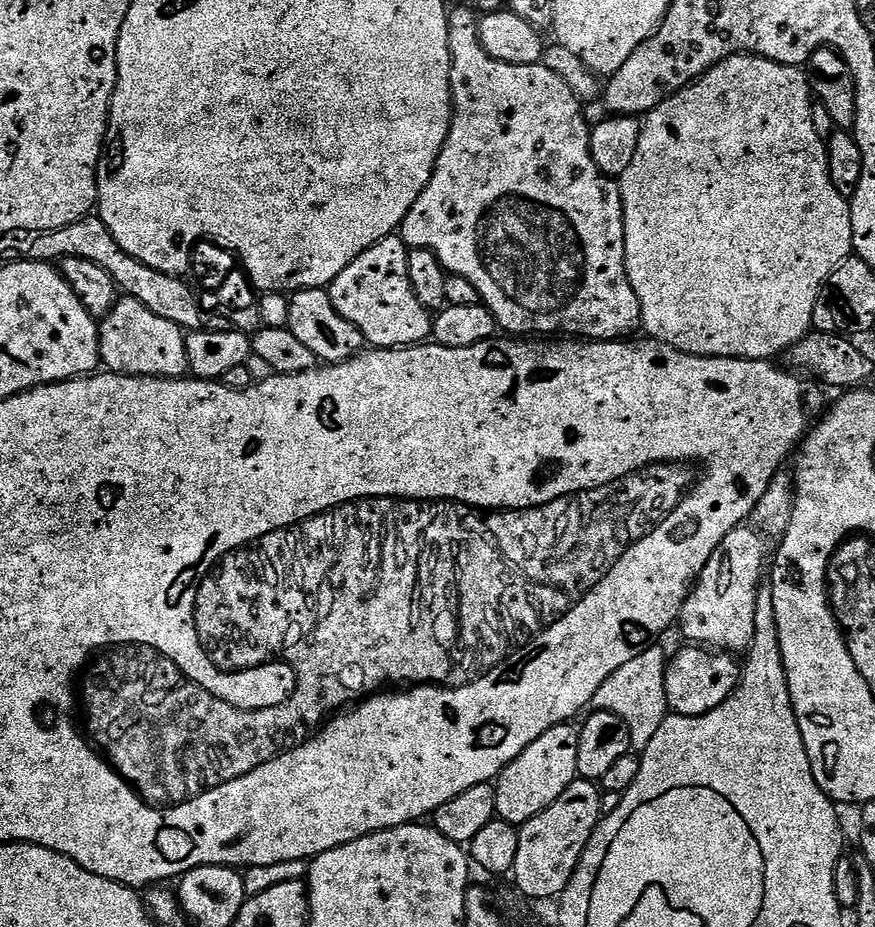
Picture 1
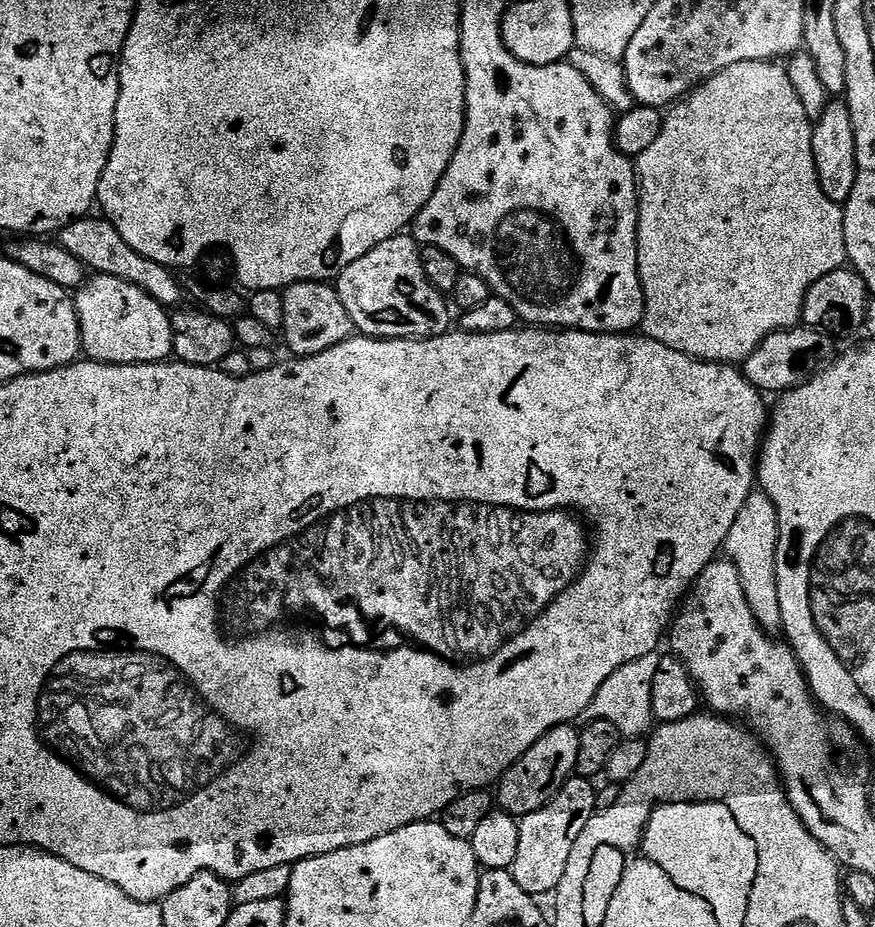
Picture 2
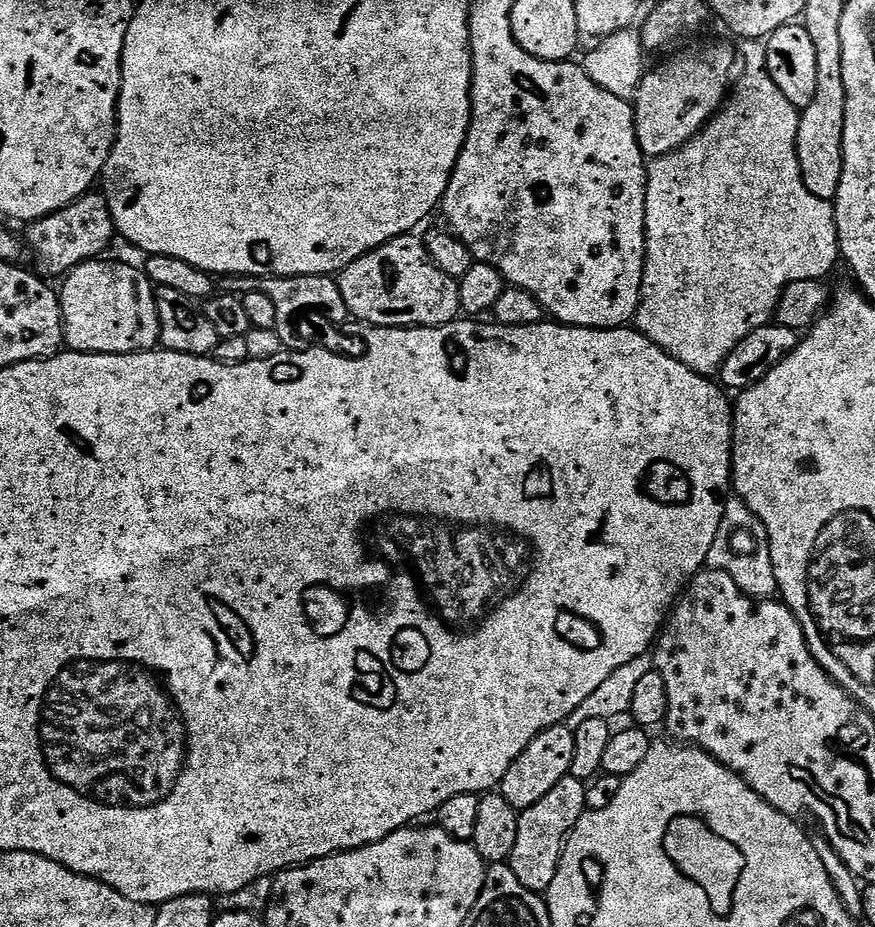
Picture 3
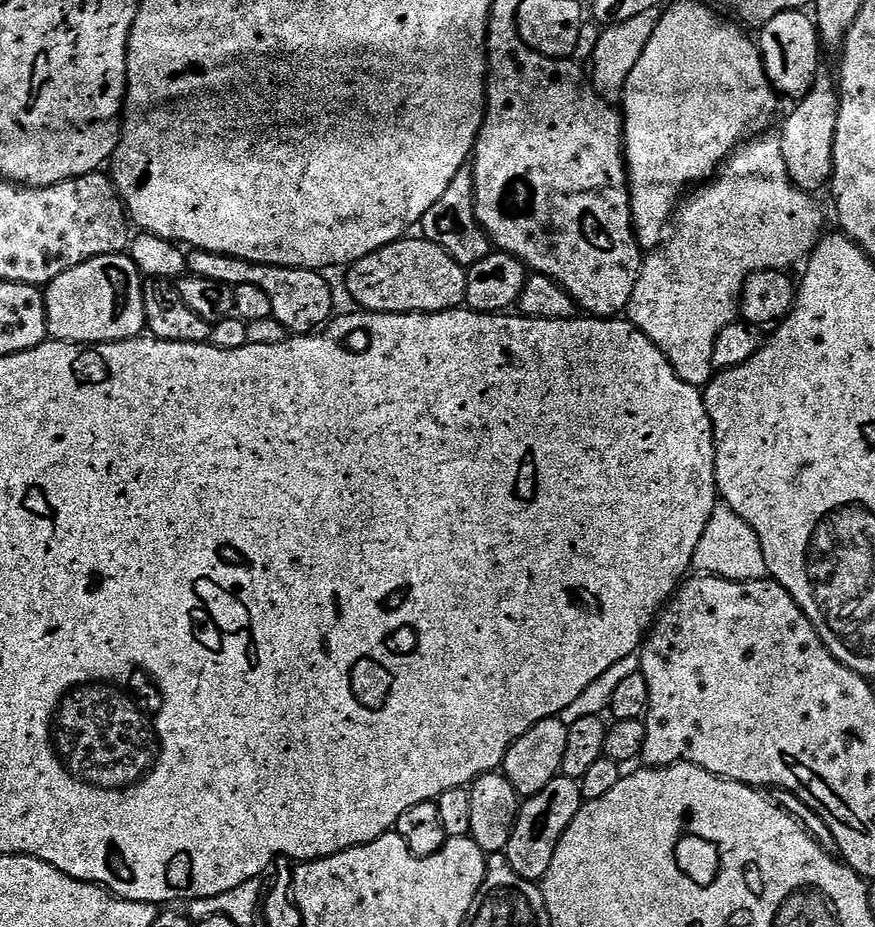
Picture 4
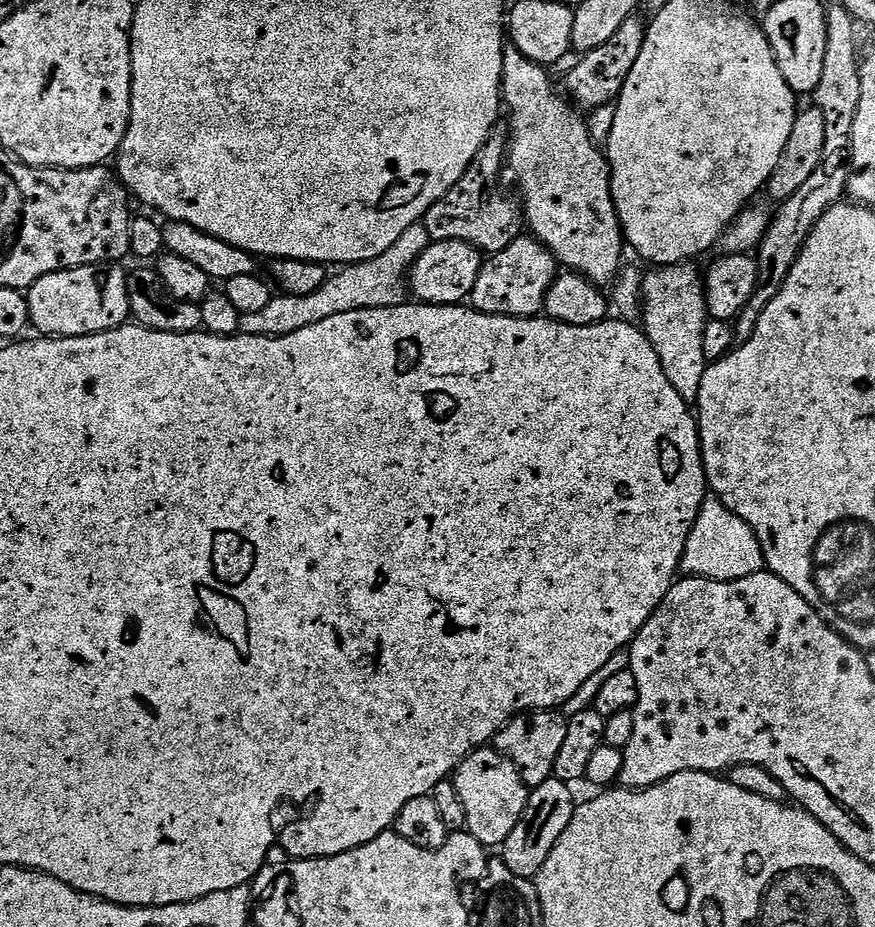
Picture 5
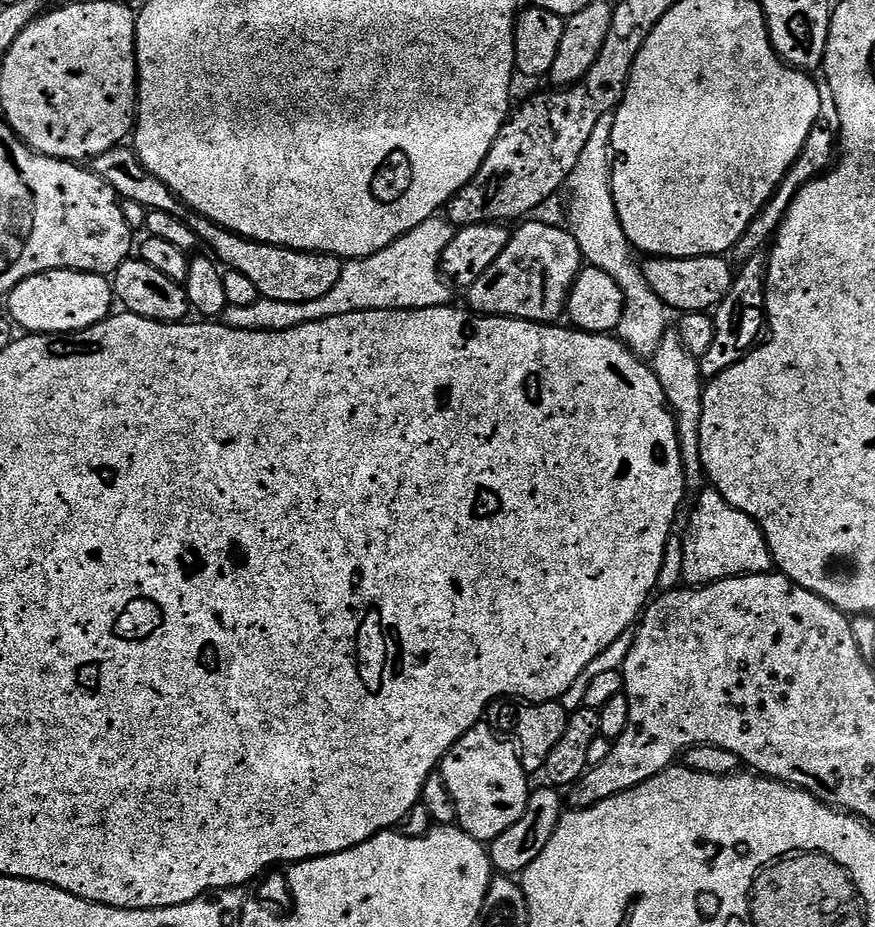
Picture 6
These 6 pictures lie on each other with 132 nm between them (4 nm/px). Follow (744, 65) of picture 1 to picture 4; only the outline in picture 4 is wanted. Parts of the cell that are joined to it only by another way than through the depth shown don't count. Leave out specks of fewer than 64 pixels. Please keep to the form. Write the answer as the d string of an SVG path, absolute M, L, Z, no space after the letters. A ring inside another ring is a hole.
M761 134L741 144L728 157L727 161L720 165L716 175L711 180L707 181L703 186L697 187L679 205L678 211L674 216L674 227L671 229L670 235L659 248L649 251L643 257L640 273L638 274L638 282L634 286L634 294L628 303L626 316L631 323L635 324L637 330L642 334L646 334L646 338L650 338L650 342L654 342L654 346L658 346L658 350L662 350L662 354L668 359L670 366L674 366L674 370L678 374L678 378L682 378L682 382L699 389L703 389L707 385L714 372L712 366L714 342L718 338L718 334L722 334L722 330L726 330L726 326L737 323L738 317L742 312L740 296L744 292L744 283L750 274L765 272L771 268L788 270L791 269L791 264L798 263L797 265L799 265L801 262L807 261L808 257L812 255L813 250L816 249L816 243L820 241L821 235L825 231L824 216L820 213L819 206L812 200L815 199L809 193L803 192L790 178L790 174L786 170L786 162L782 159L782 142L779 135Z

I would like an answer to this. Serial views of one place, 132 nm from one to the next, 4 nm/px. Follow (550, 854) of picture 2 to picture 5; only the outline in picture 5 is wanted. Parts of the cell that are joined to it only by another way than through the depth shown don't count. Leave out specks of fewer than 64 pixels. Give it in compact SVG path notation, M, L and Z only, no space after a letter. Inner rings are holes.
M555 778L542 782L542 786L529 791L526 810L518 826L510 830L510 838L506 838L502 845L504 865L514 870L514 874L532 880L540 873L546 858L550 858L550 850L554 850L554 842L563 840L562 830L570 826L570 818L578 803L577 797L572 797L572 791L573 789L564 781Z

